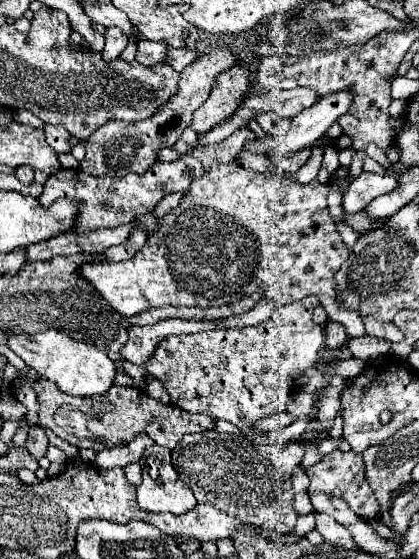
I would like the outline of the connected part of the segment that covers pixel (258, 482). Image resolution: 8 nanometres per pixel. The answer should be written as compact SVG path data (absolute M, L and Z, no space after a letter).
M210 430L186 434L180 446L172 450L172 464L200 504L212 504L244 524L292 532L298 514L294 510L290 478L292 470L300 466L302 456L302 448L296 442L258 446L246 438Z

